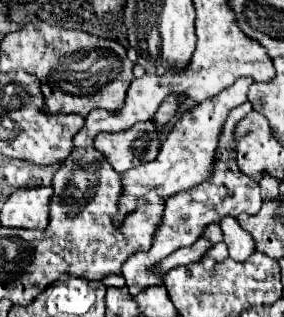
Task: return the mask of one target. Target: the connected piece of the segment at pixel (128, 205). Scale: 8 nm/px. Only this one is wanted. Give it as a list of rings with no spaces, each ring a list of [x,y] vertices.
[[[239,78],[233,86],[221,90],[211,100],[205,100],[205,102],[197,104],[191,112],[183,114],[177,120],[173,130],[169,132],[167,140],[163,142],[163,146],[159,150],[159,156],[153,162],[135,166],[129,172],[121,174],[123,190],[121,190],[119,210],[113,216],[115,226],[119,226],[125,220],[125,216],[129,216],[135,208],[139,208],[139,204],[143,202],[143,198],[151,190],[159,190],[161,200],[167,200],[167,198],[171,198],[171,196],[187,190],[187,188],[193,188],[193,186],[201,184],[203,180],[207,180],[211,176],[211,172],[213,172],[213,158],[215,158],[215,148],[217,148],[217,142],[219,142],[221,126],[223,126],[227,114],[235,106],[247,102],[247,90],[249,90],[251,84],[253,84],[251,78]]]

